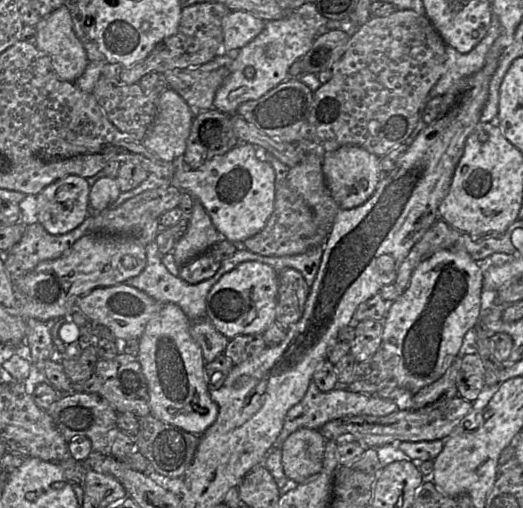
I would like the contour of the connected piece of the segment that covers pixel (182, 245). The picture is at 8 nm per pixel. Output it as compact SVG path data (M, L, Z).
M194 199L188 228L177 241L172 252L179 269L213 247L219 240L220 234L214 227L208 213L200 201Z

